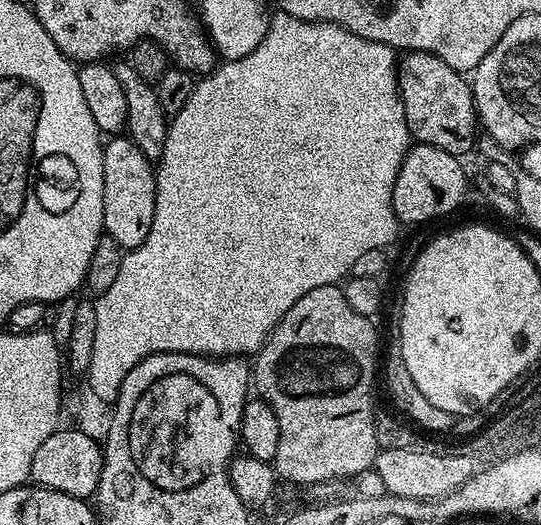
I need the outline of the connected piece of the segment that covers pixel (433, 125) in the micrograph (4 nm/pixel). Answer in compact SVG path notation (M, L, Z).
M407 51L397 65L399 98L405 111L405 123L412 138L420 145L449 151L449 155L463 159L476 148L481 134L479 112L475 109L475 96L470 80L459 73L445 59L425 51Z

